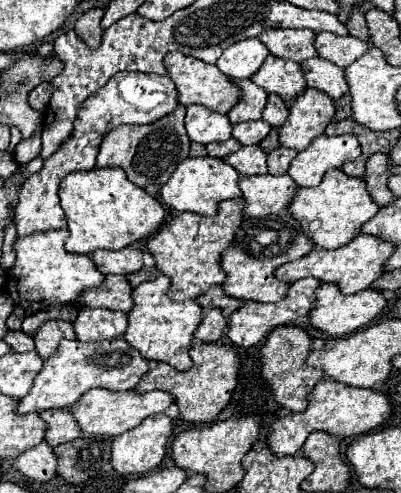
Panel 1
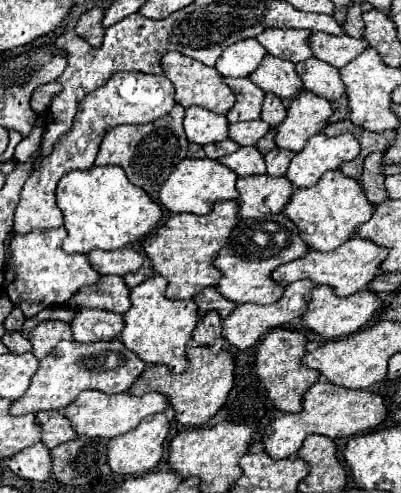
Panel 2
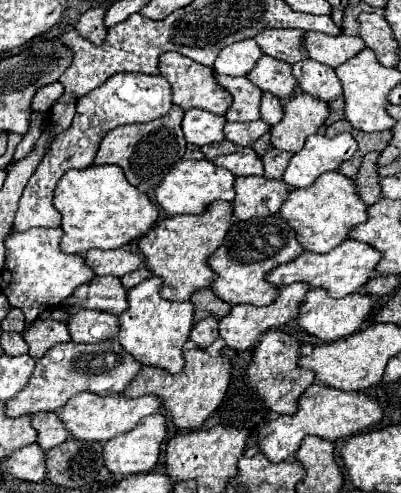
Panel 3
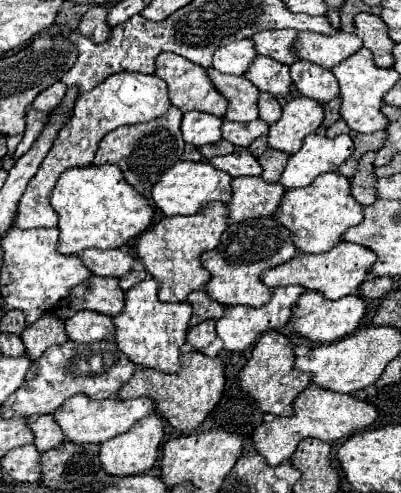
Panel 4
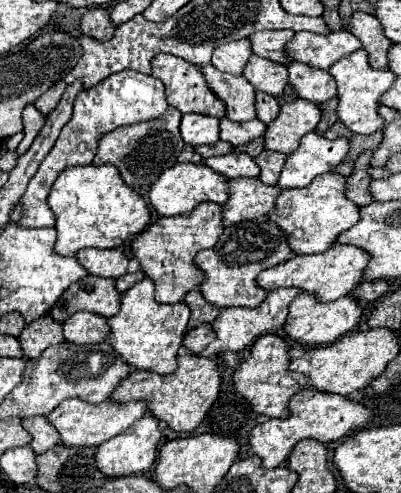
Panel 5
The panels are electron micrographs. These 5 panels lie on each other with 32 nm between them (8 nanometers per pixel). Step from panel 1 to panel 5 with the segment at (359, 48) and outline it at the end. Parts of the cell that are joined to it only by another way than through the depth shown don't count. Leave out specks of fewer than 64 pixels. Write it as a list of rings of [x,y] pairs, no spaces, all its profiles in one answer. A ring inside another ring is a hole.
[[[338,30],[328,36],[298,32],[288,44],[286,52],[292,62],[306,62],[322,70],[328,70],[332,64],[356,52],[360,46],[360,40],[346,30]]]

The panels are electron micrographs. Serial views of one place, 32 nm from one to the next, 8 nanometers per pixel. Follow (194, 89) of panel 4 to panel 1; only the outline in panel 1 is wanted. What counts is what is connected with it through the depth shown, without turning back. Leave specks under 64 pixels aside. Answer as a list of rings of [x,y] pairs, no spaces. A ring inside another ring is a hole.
[[[170,52],[164,58],[164,64],[168,68],[168,76],[178,88],[178,100],[182,106],[190,104],[202,104],[210,110],[216,110],[218,114],[228,114],[228,110],[240,100],[240,88],[234,84],[230,76],[220,72],[214,64],[206,64],[202,60],[196,60],[192,56],[184,56],[180,52]]]

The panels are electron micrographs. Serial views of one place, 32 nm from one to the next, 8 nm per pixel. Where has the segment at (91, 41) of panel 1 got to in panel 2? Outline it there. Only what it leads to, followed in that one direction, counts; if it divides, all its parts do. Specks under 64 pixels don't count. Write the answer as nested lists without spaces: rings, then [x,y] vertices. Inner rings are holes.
[[[92,8],[92,10],[84,12],[76,22],[76,34],[80,38],[84,38],[88,44],[92,44],[92,48],[102,44],[102,36],[104,36],[102,16],[104,16],[102,8]]]

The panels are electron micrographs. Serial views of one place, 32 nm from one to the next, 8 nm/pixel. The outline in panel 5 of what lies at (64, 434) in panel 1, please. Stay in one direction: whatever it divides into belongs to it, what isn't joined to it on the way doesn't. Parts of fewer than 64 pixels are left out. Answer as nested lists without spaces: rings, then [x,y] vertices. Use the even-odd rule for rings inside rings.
[[[32,416],[22,420],[22,424],[32,434],[30,446],[34,448],[36,454],[44,454],[46,450],[54,448],[60,442],[60,432],[54,428],[54,424],[50,424],[46,416]]]

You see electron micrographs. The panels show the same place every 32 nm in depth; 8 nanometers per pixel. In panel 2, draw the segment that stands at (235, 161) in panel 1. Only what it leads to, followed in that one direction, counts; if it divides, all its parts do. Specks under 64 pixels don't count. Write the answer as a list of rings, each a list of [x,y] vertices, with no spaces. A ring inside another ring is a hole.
[[[242,146],[234,154],[222,156],[222,164],[228,168],[234,168],[238,176],[250,176],[250,174],[266,174],[266,162],[264,154],[256,146]]]

